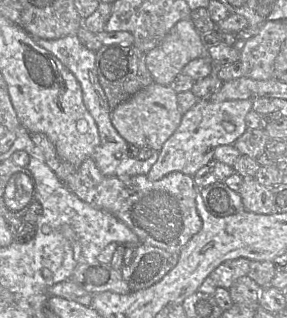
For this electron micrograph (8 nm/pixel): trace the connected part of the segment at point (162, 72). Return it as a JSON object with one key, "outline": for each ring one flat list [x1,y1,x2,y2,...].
{"outline":[[192,20,179,21,166,37,146,54,146,66,155,83,169,86,192,60,205,56,206,46]]}

